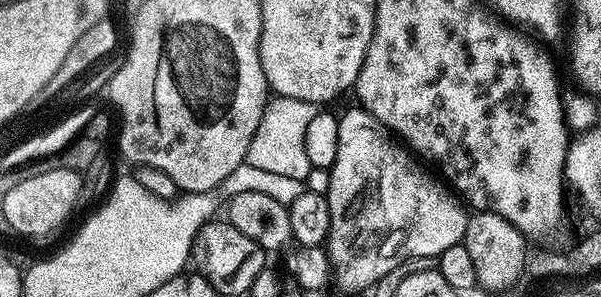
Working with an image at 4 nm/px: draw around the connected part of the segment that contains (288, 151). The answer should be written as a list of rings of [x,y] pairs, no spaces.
[[[285,96],[273,97],[263,112],[254,138],[251,139],[245,163],[257,167],[258,170],[307,181],[313,166],[305,150],[306,129],[317,112],[319,107],[310,102]]]

